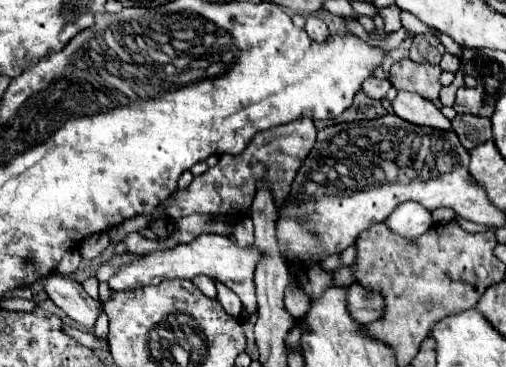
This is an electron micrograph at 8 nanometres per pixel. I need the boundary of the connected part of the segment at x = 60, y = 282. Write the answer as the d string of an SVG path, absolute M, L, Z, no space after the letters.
M50 274L44 278L44 290L50 296L50 300L66 312L68 318L80 322L86 330L94 328L102 304L100 300L90 298L84 292L82 284L78 284L76 280L68 280L60 274Z

